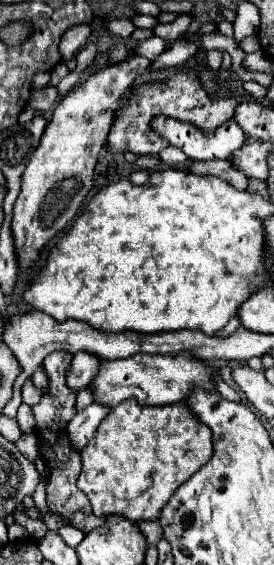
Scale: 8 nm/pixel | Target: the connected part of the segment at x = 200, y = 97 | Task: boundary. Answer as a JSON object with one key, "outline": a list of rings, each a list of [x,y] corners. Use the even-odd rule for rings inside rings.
{"outline":[[[172,69],[172,75],[166,81],[142,83],[130,91],[130,97],[116,111],[114,123],[108,133],[108,147],[112,149],[112,153],[130,151],[136,155],[158,155],[170,143],[166,143],[164,137],[160,137],[156,129],[152,129],[154,117],[164,115],[184,123],[196,123],[196,127],[202,129],[204,133],[214,133],[220,125],[224,125],[224,121],[232,121],[237,105],[235,97],[210,99],[192,69],[190,71]]]}

